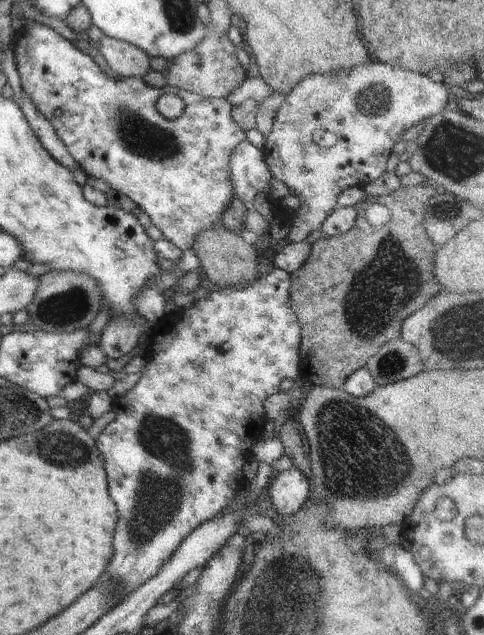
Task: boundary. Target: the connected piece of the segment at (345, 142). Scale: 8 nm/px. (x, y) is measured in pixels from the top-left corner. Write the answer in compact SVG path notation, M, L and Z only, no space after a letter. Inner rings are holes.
M380 60L372 63L366 63L359 67L352 67L351 71L344 71L343 73L336 73L335 75L321 75L320 73L312 73L305 76L289 93L286 94L286 101L279 106L275 117L273 118L273 125L271 131L265 139L265 145L262 148L266 166L271 172L271 176L280 180L282 184L286 184L291 192L298 196L300 206L296 210L296 220L289 229L289 238L291 242L302 242L308 238L308 234L312 230L320 230L321 224L326 220L326 217L335 209L337 204L337 196L339 191L345 188L364 187L366 184L380 178L382 173L386 171L386 162L389 156L393 153L393 145L401 140L402 132L411 126L414 126L420 121L424 121L432 117L436 113L444 111L446 108L452 106L453 98L448 94L447 86L444 83L437 83L432 81L427 74L415 73L414 71L407 71L404 65L394 66L388 63L382 63Z

